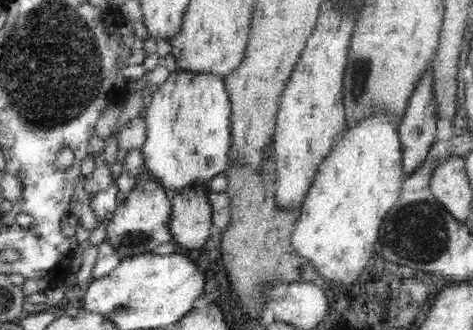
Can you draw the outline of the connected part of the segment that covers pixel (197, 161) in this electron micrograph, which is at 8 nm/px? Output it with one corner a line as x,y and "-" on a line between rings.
180,69
173,72
159,85
152,96
150,107
146,108
147,135
141,147
144,156
143,170
148,171
168,193
180,191
188,184
209,183
214,175
225,172
230,161
229,149
232,137
232,103
231,96
222,75
214,72
196,72

